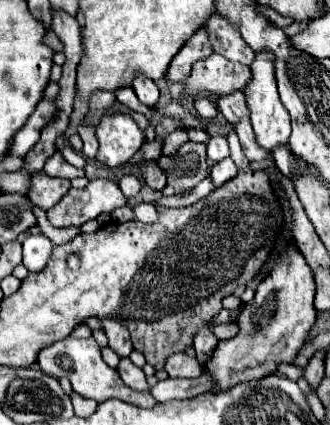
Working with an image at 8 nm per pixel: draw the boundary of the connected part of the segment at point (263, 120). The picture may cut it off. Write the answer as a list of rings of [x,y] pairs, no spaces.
[[[256,56],[256,60],[252,62],[250,68],[252,68],[252,80],[246,86],[246,88],[250,88],[250,92],[244,92],[246,106],[250,108],[250,114],[252,114],[256,142],[266,152],[272,152],[276,146],[284,146],[290,138],[290,114],[284,108],[284,104],[280,102],[280,96],[276,90],[276,80],[274,80],[274,66],[272,66],[270,56]]]

